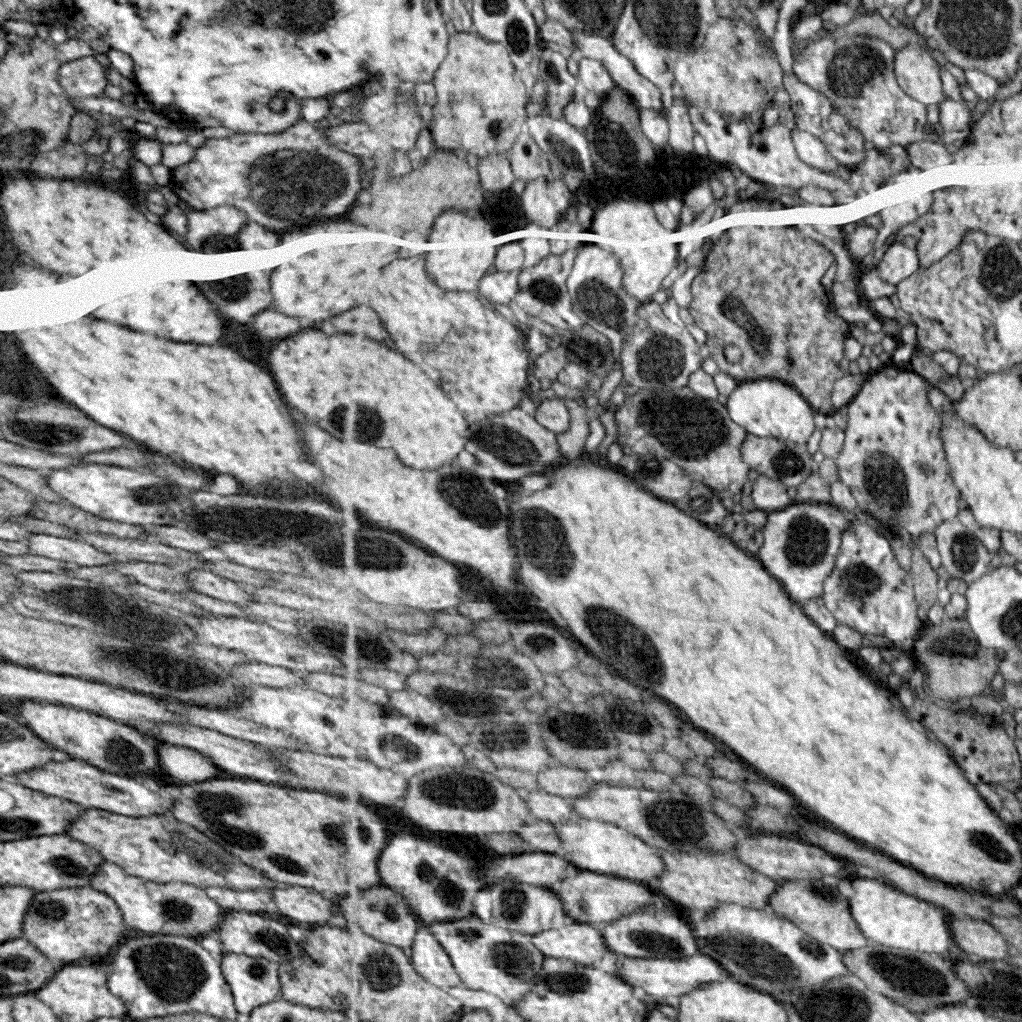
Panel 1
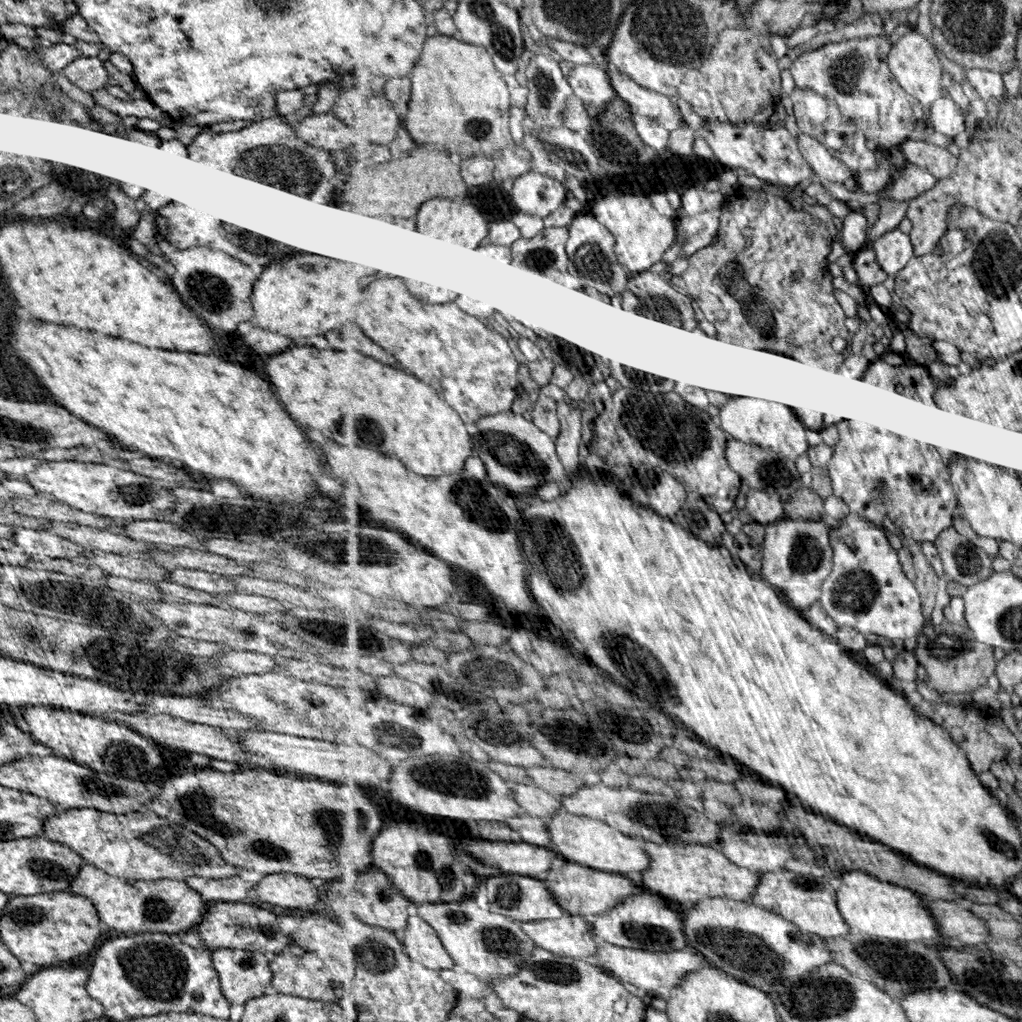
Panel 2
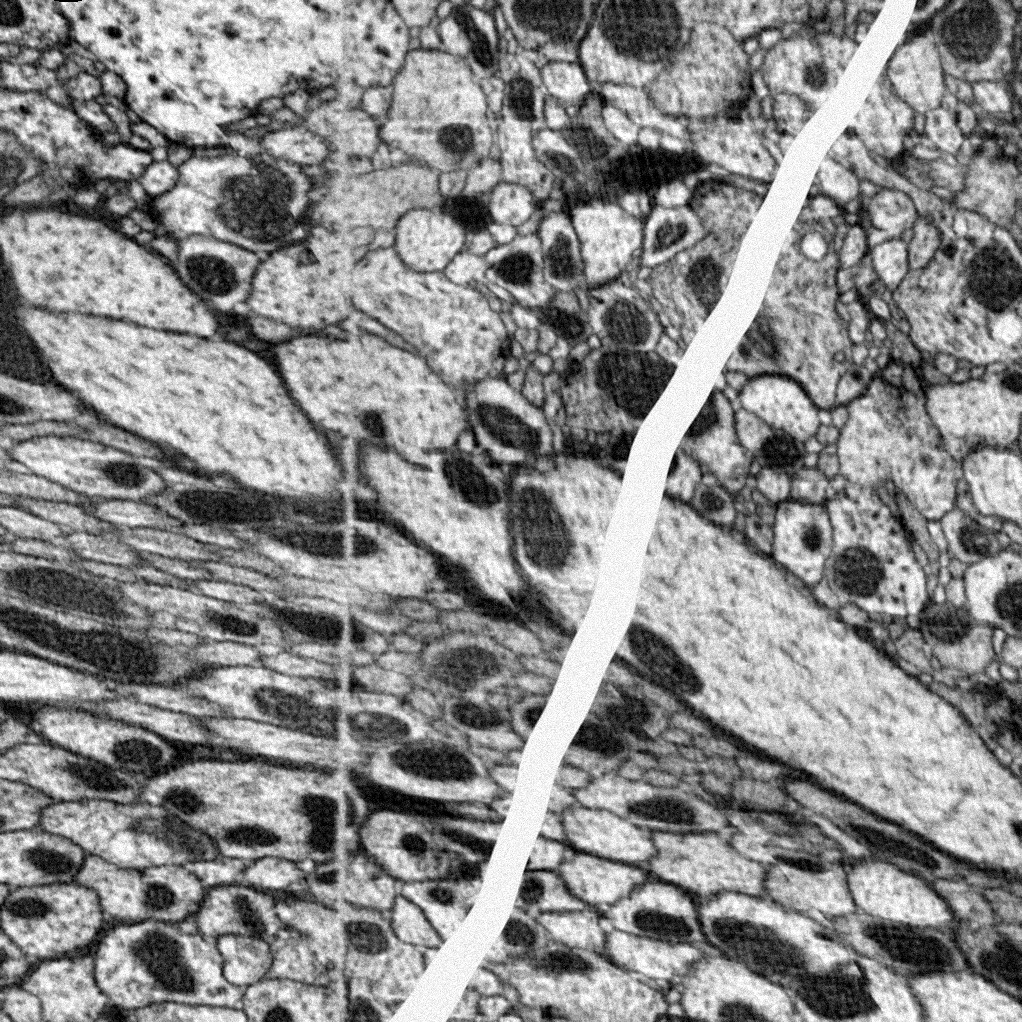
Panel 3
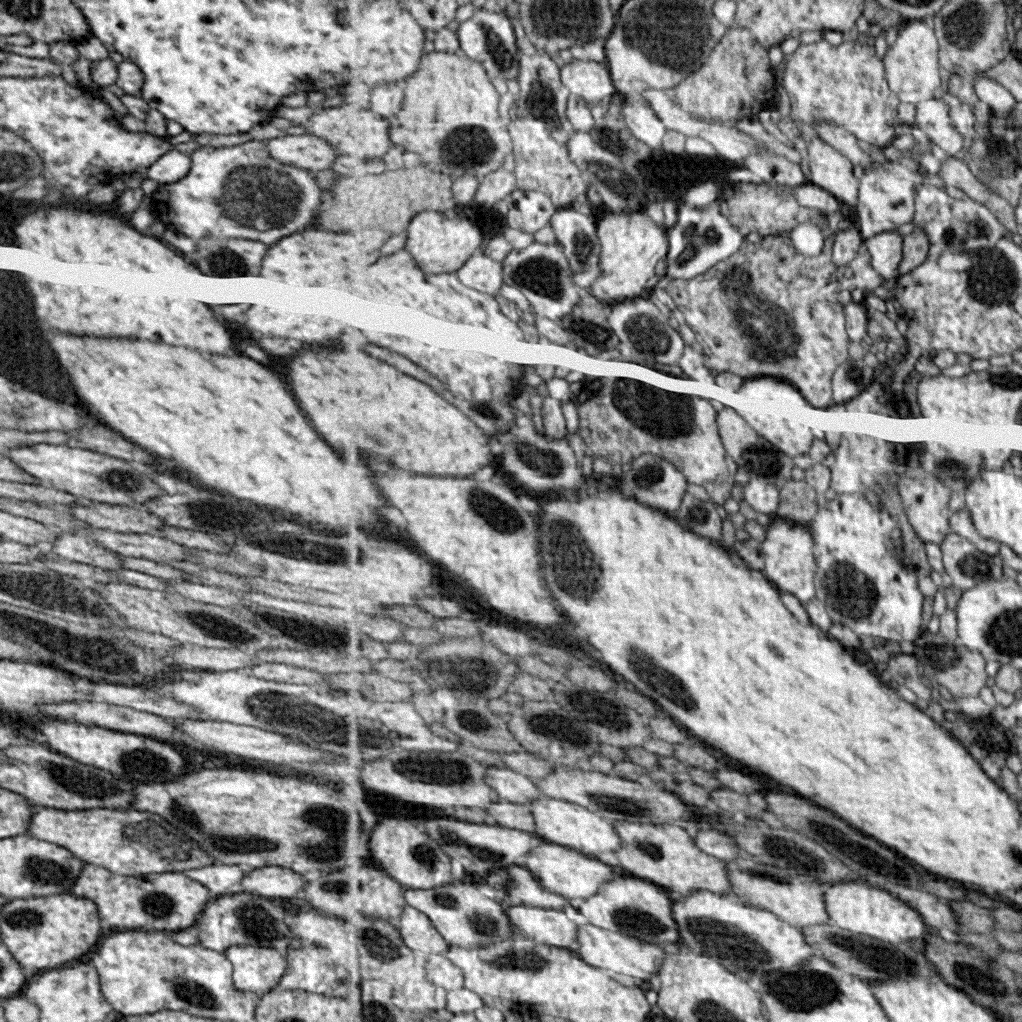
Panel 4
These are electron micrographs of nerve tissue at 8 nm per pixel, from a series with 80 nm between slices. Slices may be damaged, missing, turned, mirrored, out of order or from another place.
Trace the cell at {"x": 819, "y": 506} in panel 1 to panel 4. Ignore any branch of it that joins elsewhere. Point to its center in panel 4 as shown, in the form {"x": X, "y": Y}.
{"x": 790, "y": 547}

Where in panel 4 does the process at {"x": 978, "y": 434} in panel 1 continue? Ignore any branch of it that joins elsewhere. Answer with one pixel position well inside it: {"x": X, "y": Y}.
{"x": 1004, "y": 507}

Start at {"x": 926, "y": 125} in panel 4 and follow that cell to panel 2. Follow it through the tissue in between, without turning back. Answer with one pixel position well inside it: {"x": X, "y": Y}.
{"x": 947, "y": 118}

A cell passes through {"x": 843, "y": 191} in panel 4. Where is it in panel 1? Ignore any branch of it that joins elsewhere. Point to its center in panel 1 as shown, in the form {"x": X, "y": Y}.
{"x": 813, "y": 151}

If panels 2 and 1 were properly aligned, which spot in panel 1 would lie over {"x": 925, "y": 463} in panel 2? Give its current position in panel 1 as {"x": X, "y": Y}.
{"x": 931, "y": 448}

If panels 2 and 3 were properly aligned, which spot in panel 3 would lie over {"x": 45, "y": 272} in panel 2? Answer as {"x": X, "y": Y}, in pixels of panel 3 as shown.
{"x": 38, "y": 249}

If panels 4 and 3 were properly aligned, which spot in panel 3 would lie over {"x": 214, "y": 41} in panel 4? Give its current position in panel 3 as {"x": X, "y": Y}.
{"x": 194, "y": 35}

